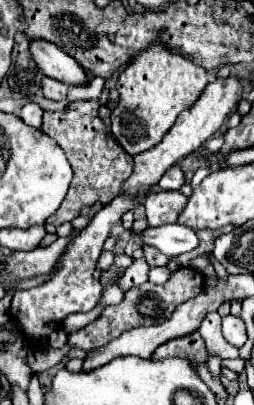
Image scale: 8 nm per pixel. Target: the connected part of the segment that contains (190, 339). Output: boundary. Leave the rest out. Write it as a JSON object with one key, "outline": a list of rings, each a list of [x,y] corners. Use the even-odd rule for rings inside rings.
{"outline":[[[199,331],[189,333],[185,337],[177,337],[173,341],[167,341],[165,345],[157,347],[153,353],[153,359],[165,359],[165,357],[187,357],[193,365],[197,365],[199,361],[207,359],[207,349],[205,349],[205,341],[199,335]]]}

